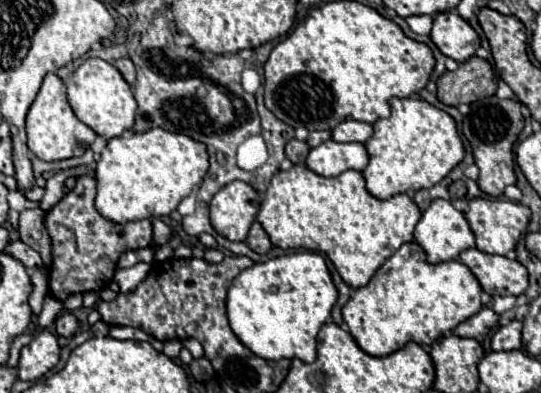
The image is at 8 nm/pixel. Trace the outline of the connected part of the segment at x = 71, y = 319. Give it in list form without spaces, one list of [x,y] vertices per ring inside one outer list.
[[[63,311],[63,313],[55,319],[55,329],[57,329],[59,335],[71,337],[71,335],[75,333],[75,329],[77,329],[77,319],[75,319],[75,315],[69,313],[69,311]]]

